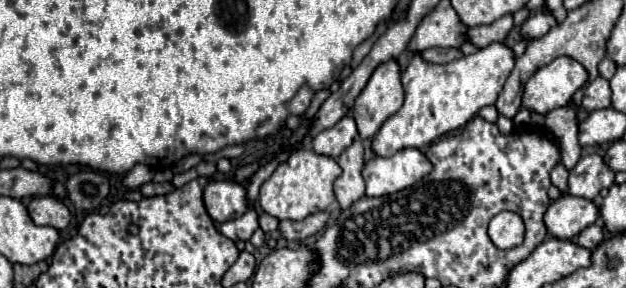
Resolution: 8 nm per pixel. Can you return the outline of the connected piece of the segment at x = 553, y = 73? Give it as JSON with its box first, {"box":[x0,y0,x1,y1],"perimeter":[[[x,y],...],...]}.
{"box":[513,63,589,127],"perimeter":[[[549,63],[541,67],[529,81],[523,93],[523,107],[513,117],[517,127],[529,125],[529,111],[547,115],[557,107],[565,107],[573,93],[589,81],[589,73],[581,63]]]}

